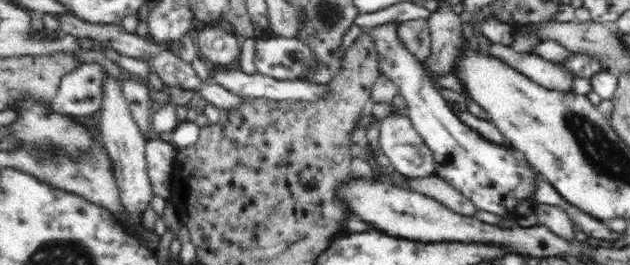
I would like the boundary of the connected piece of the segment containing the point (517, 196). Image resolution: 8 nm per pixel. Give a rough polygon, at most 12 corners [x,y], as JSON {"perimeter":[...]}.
{"perimeter":[[398,22],[370,29],[381,75],[432,150],[476,209],[534,203],[537,171],[458,118]]}

